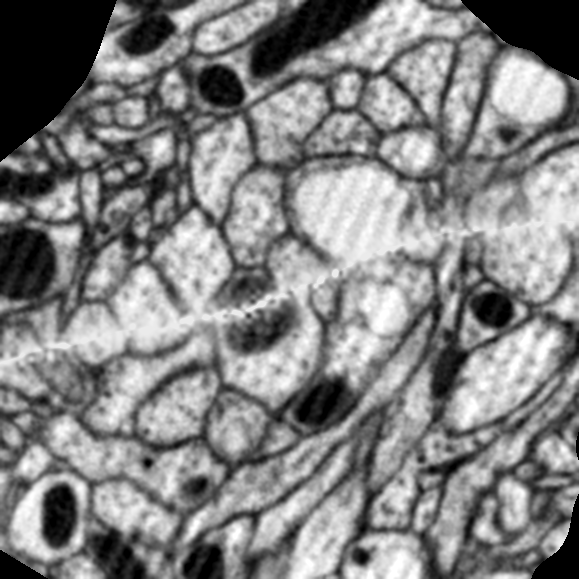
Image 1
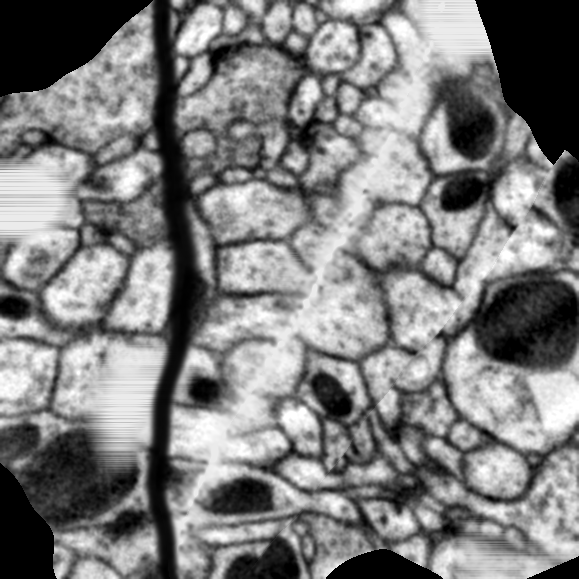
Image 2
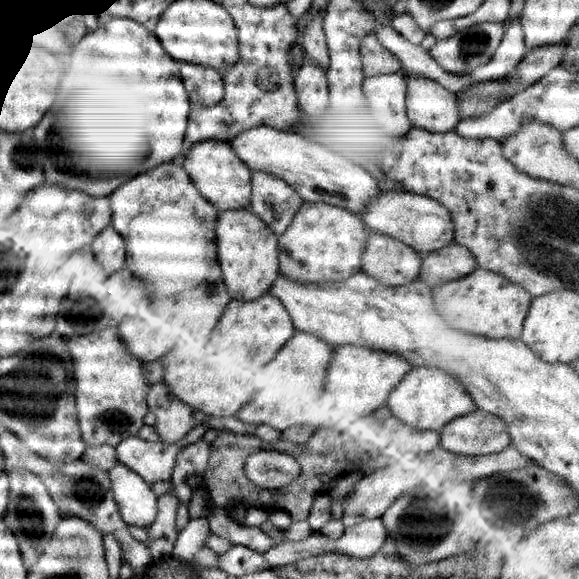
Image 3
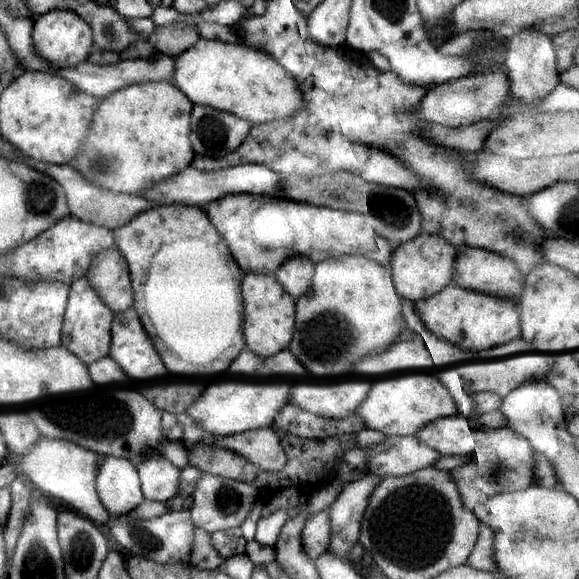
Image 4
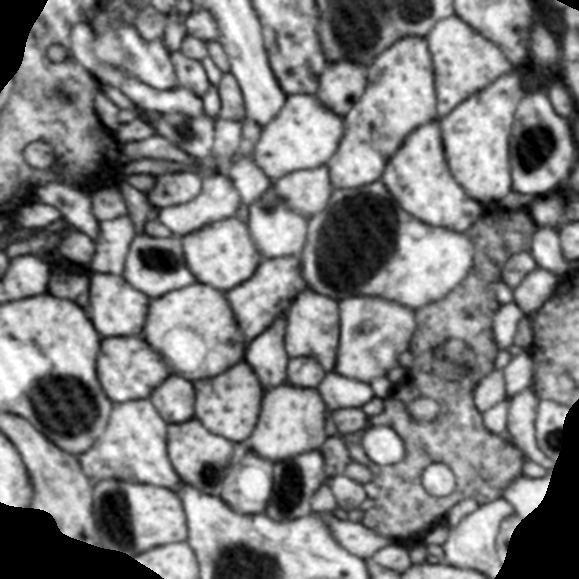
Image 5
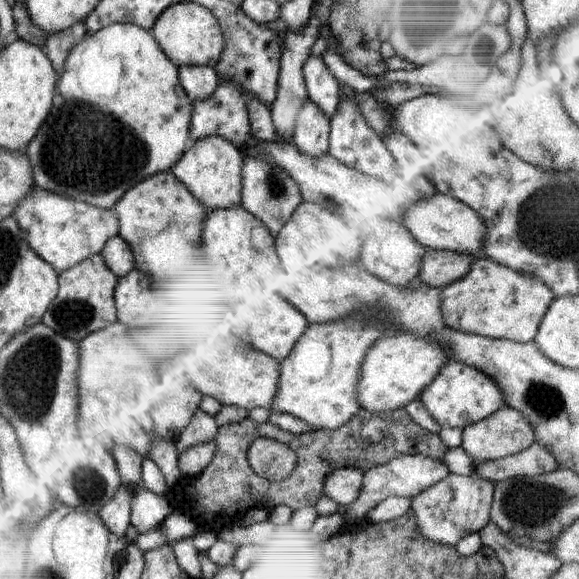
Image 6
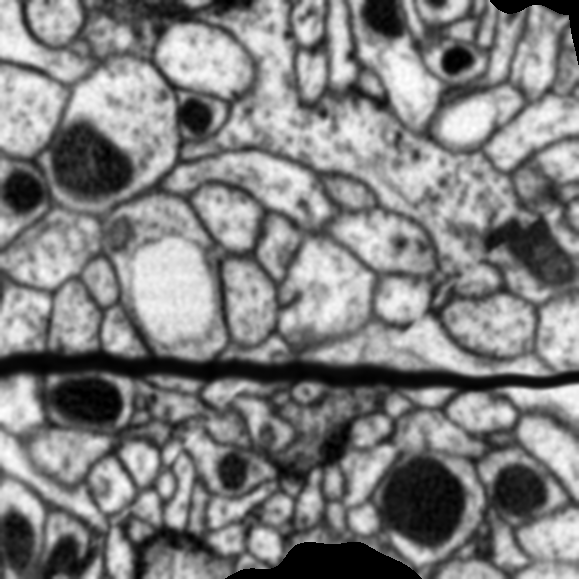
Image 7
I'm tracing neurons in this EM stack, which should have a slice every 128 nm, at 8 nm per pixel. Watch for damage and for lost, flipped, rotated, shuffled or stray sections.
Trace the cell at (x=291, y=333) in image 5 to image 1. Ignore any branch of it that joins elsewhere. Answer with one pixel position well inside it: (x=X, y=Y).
(x=255, y=217)

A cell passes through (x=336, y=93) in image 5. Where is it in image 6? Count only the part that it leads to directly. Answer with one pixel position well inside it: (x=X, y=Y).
(x=438, y=222)

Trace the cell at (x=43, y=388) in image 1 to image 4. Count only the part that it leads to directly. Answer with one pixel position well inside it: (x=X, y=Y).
(x=498, y=461)

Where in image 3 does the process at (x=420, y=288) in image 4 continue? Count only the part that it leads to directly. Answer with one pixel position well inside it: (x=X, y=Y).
(x=394, y=264)

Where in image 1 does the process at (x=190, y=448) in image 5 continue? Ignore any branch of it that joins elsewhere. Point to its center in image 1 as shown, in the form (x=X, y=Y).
(x=386, y=105)

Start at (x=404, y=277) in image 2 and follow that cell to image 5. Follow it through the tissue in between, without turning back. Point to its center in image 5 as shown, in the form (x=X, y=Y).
(x=127, y=368)

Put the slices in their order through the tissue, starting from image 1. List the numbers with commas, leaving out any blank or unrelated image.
1, 4, 7, 3, 6, 2, 5

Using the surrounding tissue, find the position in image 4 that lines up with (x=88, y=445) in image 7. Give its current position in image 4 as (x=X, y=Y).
(x=102, y=454)

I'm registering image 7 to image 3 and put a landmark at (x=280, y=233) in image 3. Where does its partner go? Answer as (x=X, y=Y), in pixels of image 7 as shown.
(x=277, y=265)

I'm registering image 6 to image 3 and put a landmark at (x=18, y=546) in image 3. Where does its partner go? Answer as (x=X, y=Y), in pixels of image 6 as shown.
(x=16, y=535)

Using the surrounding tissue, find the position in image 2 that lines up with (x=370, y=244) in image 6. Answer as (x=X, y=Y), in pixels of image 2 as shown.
(x=200, y=377)

